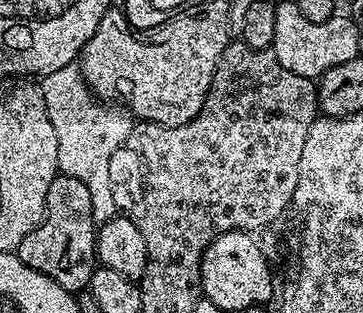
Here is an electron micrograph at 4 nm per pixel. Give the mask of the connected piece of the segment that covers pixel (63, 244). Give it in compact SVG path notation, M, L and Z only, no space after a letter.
M56 174L49 184L47 207L41 224L21 240L17 251L26 266L49 276L61 288L72 292L83 292L90 287L91 277L97 268L95 235L97 223L93 216L93 200L89 200L89 188L73 176Z

